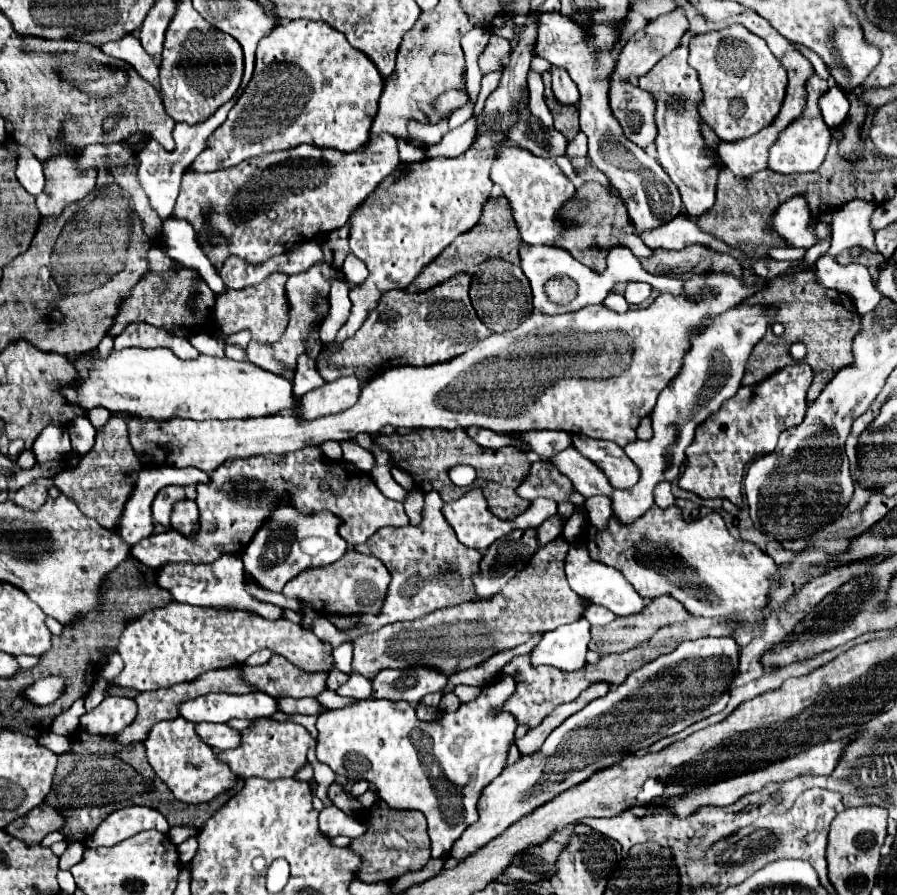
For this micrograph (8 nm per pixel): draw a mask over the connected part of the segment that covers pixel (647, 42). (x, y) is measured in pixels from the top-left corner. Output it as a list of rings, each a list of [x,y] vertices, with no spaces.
[[[680,9],[656,17],[656,19],[650,21],[644,29],[636,31],[636,33],[628,39],[628,43],[622,47],[622,53],[620,53],[618,63],[616,63],[616,67],[614,67],[614,77],[622,79],[622,81],[630,81],[632,77],[642,77],[642,75],[646,75],[662,57],[666,57],[668,53],[672,53],[672,51],[678,47],[682,35],[684,35],[686,31],[688,31],[688,21],[686,21],[686,15],[684,15]]]

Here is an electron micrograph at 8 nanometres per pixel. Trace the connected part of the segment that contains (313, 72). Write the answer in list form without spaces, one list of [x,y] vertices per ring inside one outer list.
[[[286,19],[276,25],[276,29],[258,43],[256,69],[252,81],[244,89],[242,97],[230,109],[228,119],[208,141],[208,149],[196,157],[190,165],[198,173],[220,171],[242,163],[248,157],[292,149],[302,143],[330,147],[340,151],[354,151],[368,141],[370,125],[378,111],[378,99],[384,89],[384,77],[378,73],[372,59],[360,49],[352,47],[344,33],[338,33],[324,21],[304,21]]]

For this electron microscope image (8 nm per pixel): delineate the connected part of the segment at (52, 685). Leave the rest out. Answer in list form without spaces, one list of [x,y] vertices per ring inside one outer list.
[[[48,677],[42,681],[36,681],[24,691],[24,697],[36,705],[50,705],[54,703],[64,689],[64,681],[56,677]]]

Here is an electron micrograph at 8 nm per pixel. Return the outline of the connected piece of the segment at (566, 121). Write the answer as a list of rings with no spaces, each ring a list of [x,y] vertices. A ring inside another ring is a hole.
[[[542,73],[542,79],[544,79],[544,99],[546,99],[546,105],[550,109],[550,113],[554,115],[554,129],[560,131],[568,141],[580,131],[578,127],[578,111],[576,107],[562,107],[554,95],[552,95],[552,89],[550,89],[550,73]]]

